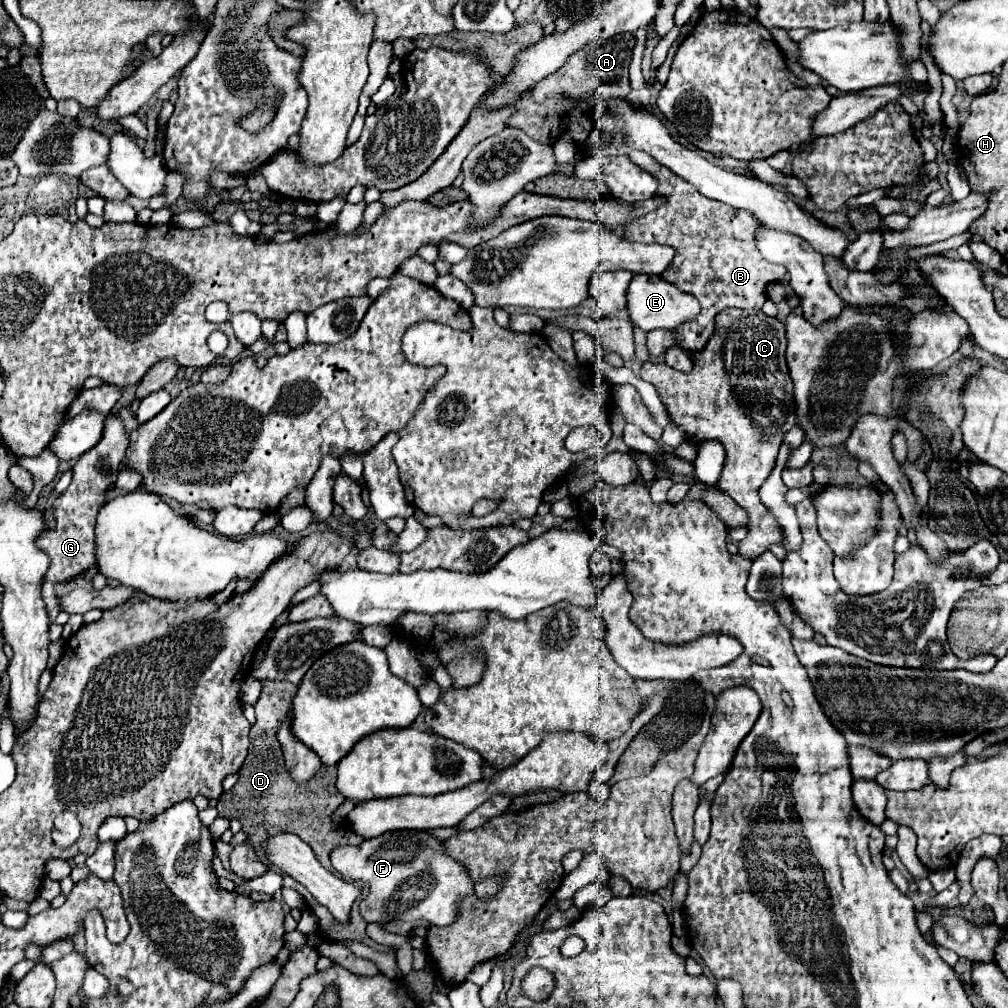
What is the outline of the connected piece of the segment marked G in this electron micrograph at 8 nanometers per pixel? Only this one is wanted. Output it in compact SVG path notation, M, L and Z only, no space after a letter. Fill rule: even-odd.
M107 414L105 432L101 442L85 452L77 464L73 466L73 480L69 488L53 502L55 526L45 530L37 540L37 548L43 548L51 560L47 568L47 584L69 582L95 566L95 520L99 508L107 502L107 492L115 488L119 466L123 460L123 452L127 450L127 434L125 428L115 414Z

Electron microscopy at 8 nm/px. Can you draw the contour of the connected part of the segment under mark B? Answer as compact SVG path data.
M677 176L675 180L661 178L659 192L655 196L665 198L665 204L637 218L631 228L623 228L623 236L635 242L667 244L675 250L671 264L663 270L663 280L679 286L681 292L693 294L701 304L701 312L695 322L673 328L677 346L693 356L695 352L703 350L711 338L717 312L723 308L761 310L767 300L767 284L781 282L787 270L779 264L767 262L755 248L755 232L761 224L757 216L751 216L751 212L705 198Z

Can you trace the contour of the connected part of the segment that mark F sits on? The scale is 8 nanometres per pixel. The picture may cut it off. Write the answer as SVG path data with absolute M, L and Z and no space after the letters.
M395 830L371 840L363 840L359 846L339 846L331 852L329 858L331 866L345 880L359 880L365 886L365 898L361 900L359 910L367 922L375 924L425 920L433 926L447 926L457 916L455 910L459 896L473 892L473 882L467 876L469 872L461 864L451 860L451 856L443 852L443 844L425 830Z

